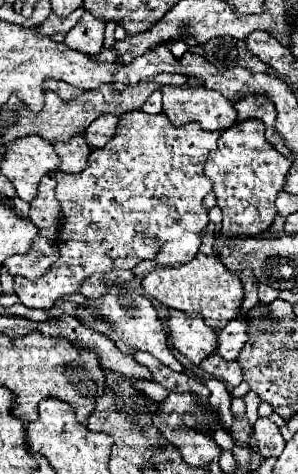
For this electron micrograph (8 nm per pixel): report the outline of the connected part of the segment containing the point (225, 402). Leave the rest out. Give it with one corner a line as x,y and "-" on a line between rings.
209,379
206,383
207,388
210,391
209,405
211,408
217,408
221,412
221,422
225,424
225,430
231,428
233,424
233,414
229,410
231,406
231,394
227,392
225,384
219,382
217,379

